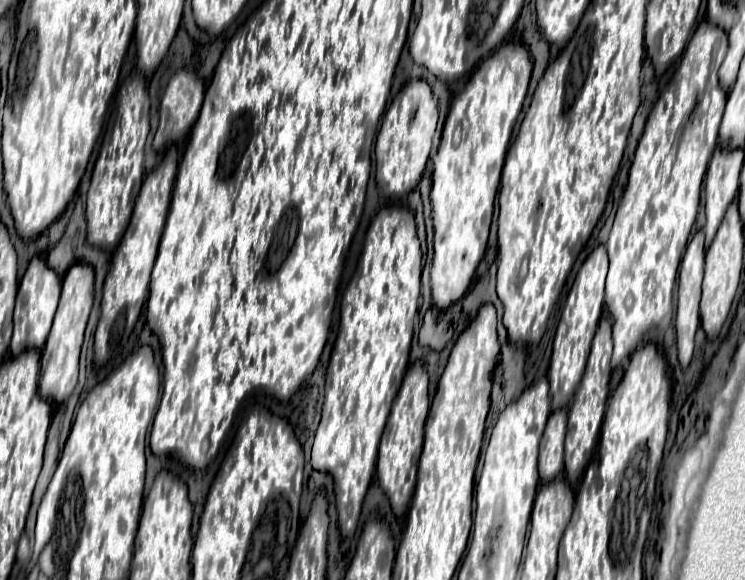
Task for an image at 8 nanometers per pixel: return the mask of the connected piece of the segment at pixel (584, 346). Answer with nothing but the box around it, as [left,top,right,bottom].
[548,245,608,407]

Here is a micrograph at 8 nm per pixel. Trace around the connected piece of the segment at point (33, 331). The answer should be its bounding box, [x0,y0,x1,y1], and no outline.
[10,255,60,355]

